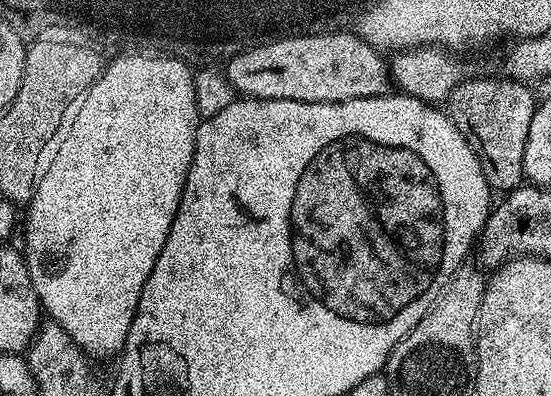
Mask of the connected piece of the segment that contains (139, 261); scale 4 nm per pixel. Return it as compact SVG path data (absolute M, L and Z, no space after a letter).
M143 58L108 60L103 74L88 87L78 102L77 108L70 114L69 124L62 134L63 142L61 137L58 144L54 146L56 149L51 162L49 157L35 182L35 194L25 209L27 230L23 233L23 245L21 244L29 279L39 296L42 312L50 320L56 321L67 332L69 339L73 339L73 343L81 346L92 359L111 356L114 358L122 354L123 344L129 335L129 327L135 318L137 303L141 299L141 291L145 287L145 279L149 279L153 271L153 263L157 263L157 255L161 255L161 247L165 247L165 239L169 239L169 227L173 227L173 219L181 203L189 167L193 163L195 133L199 130L200 120L195 102L195 73L190 64L184 62L178 65L174 61L150 61Z

